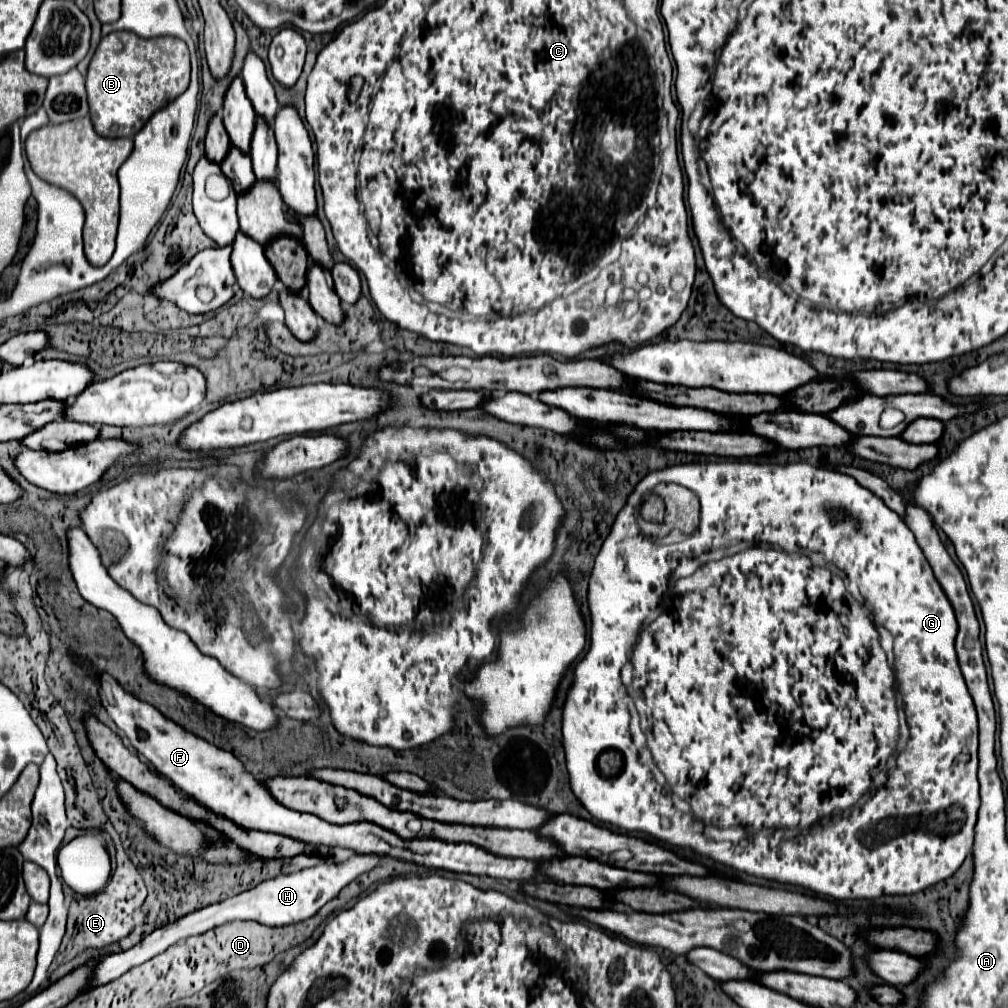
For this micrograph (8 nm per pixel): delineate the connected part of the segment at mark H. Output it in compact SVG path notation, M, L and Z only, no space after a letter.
M353 854L343 862L327 862L327 864L319 864L315 868L307 868L295 874L279 874L271 880L261 882L259 886L241 892L233 898L227 898L219 904L211 904L205 906L203 910L195 910L163 928L157 928L155 932L151 932L149 936L145 936L139 944L131 946L125 952L119 954L107 954L105 958L101 958L95 968L93 968L93 976L89 980L89 986L85 992L91 992L97 986L103 986L111 980L117 980L119 976L123 976L129 968L135 968L143 962L147 962L149 958L153 958L155 954L161 954L163 950L167 950L169 946L173 946L175 942L179 942L179 938L189 938L195 934L203 934L215 926L221 926L223 922L233 922L233 920L255 920L267 926L285 926L285 924L295 924L295 922L303 922L307 918L311 918L319 908L323 908L331 898L335 898L343 886L347 886L351 880L355 880L359 874L373 870L383 856L377 854Z

